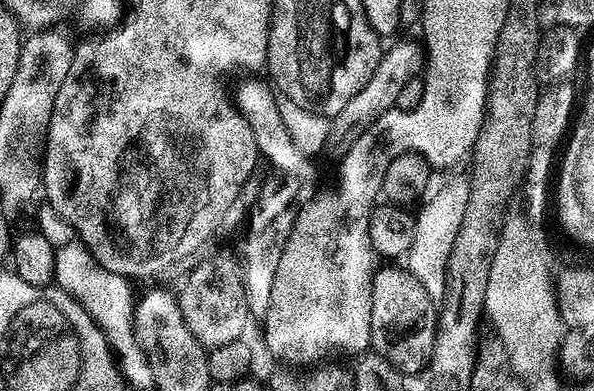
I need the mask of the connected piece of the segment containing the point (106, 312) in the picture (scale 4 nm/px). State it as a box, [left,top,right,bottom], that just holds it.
[55,239,146,375]

